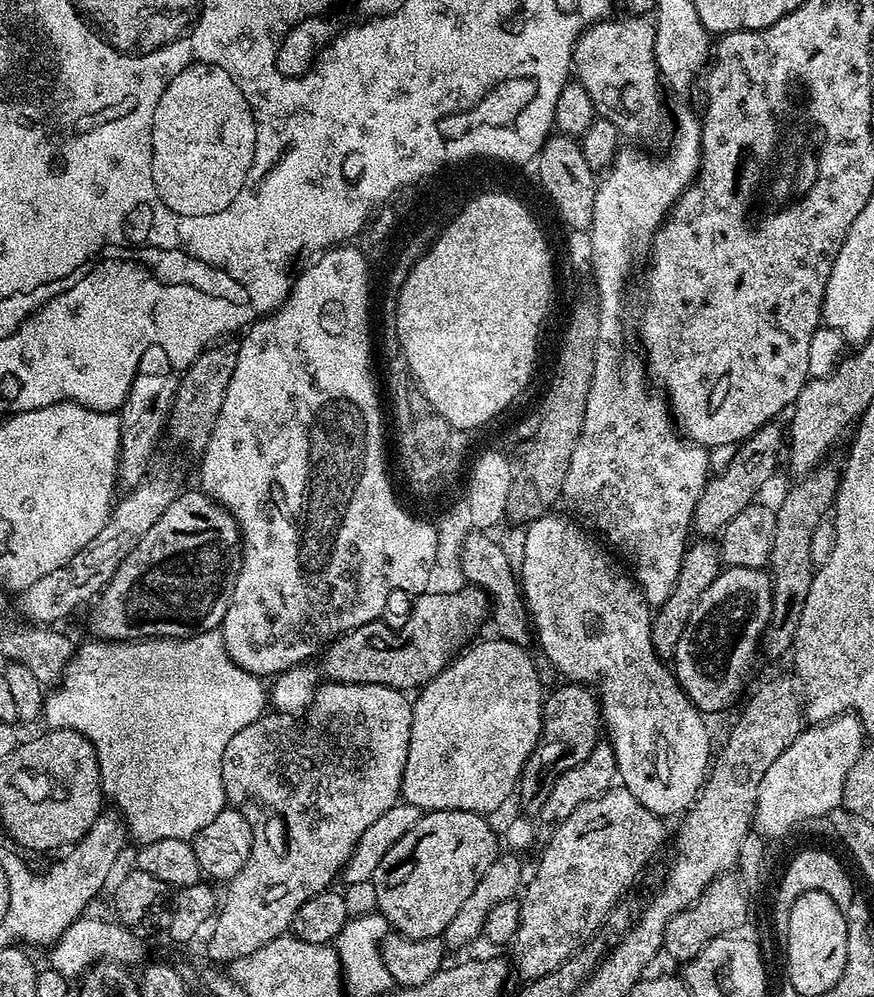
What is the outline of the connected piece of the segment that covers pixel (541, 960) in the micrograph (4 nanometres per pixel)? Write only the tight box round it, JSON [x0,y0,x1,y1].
[510,786,668,981]

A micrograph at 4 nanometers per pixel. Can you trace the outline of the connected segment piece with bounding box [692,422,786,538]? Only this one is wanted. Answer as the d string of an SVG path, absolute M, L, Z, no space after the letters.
M773 422L771 424L763 424L758 431L749 436L747 440L743 441L735 449L736 452L732 456L732 461L721 470L720 473L713 475L708 481L708 485L702 490L702 494L698 498L698 506L694 512L694 518L692 519L692 527L699 533L701 537L712 538L717 535L723 528L730 523L734 518L734 514L742 514L742 510L746 510L746 506L750 506L757 499L756 496L764 488L764 483L771 478L776 472L776 463L781 463L782 453L786 448L786 432L782 427L779 428L779 423Z

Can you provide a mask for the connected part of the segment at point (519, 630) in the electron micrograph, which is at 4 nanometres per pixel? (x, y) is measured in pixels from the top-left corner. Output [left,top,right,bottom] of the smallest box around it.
[464,530,532,647]

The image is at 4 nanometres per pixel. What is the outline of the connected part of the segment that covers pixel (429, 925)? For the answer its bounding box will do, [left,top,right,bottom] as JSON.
[370,808,498,940]

